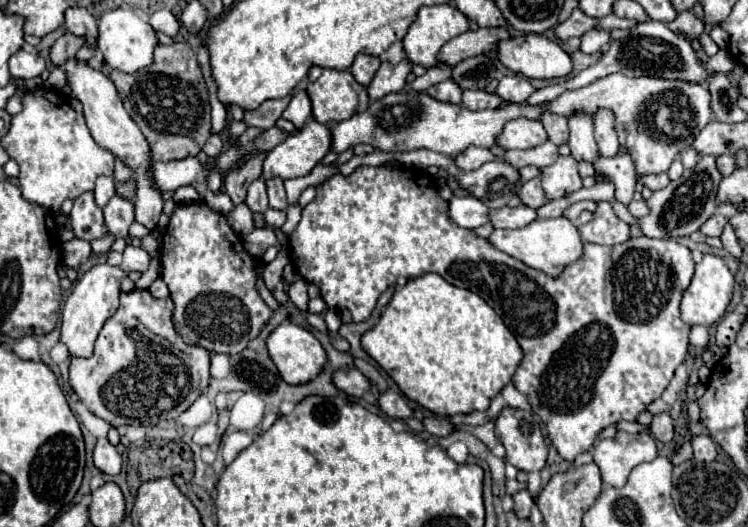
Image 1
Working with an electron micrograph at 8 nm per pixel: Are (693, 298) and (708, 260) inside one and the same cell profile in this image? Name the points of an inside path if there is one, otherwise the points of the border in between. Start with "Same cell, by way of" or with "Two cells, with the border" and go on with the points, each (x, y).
Same cell, by way of (711, 283)

